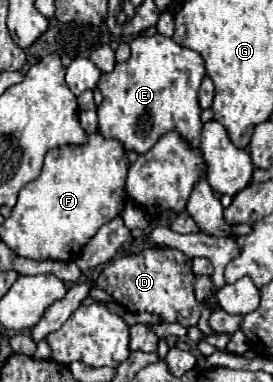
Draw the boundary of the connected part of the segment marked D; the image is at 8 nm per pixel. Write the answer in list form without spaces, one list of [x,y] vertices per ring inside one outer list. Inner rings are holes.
[[[146,248],[140,254],[130,254],[130,256],[122,256],[118,260],[108,262],[108,266],[104,266],[104,270],[100,272],[96,286],[104,288],[108,294],[112,294],[116,298],[118,304],[122,304],[128,312],[152,312],[164,318],[164,322],[180,322],[182,326],[196,326],[198,318],[200,318],[200,304],[194,298],[194,280],[196,276],[190,270],[190,258],[184,256],[180,250],[172,250],[172,248]]]

